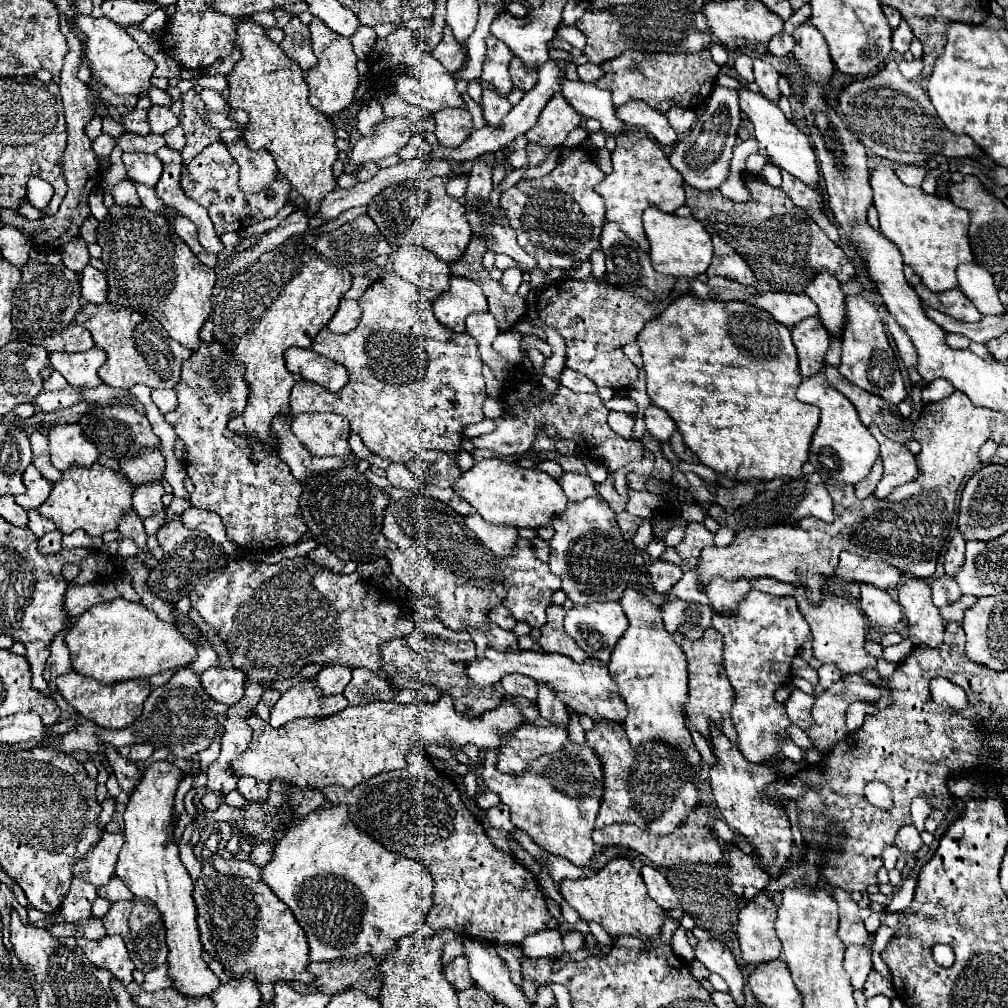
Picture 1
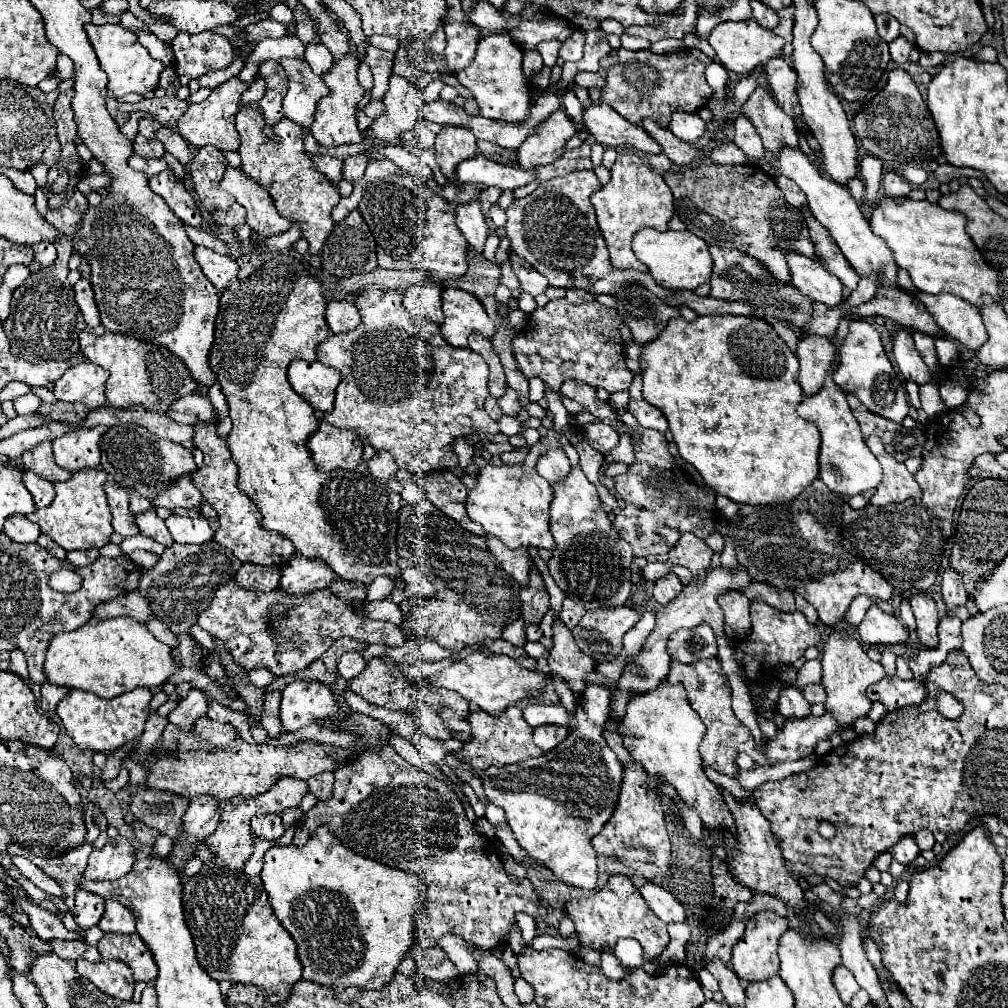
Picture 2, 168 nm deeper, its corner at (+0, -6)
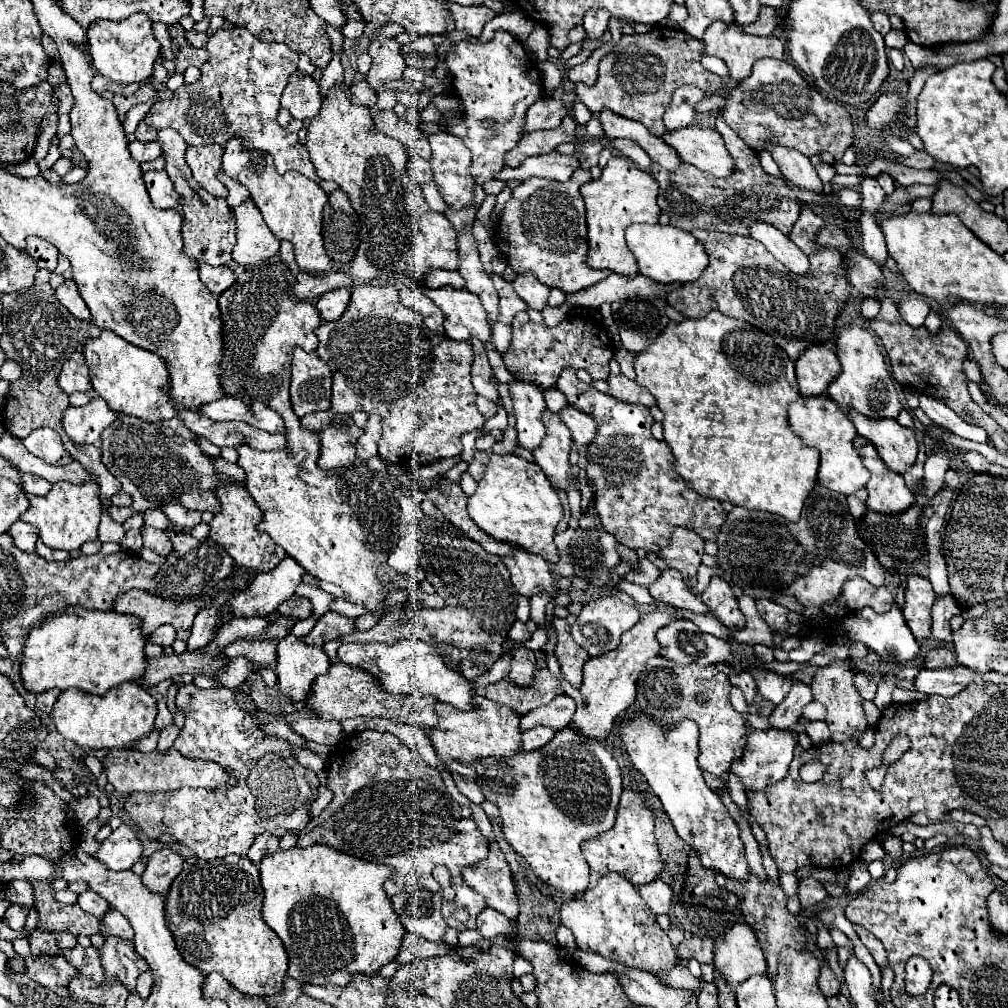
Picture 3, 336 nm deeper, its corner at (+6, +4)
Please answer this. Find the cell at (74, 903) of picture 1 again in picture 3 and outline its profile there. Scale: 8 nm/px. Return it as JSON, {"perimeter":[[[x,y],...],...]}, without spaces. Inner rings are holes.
{"perimeter":[[[88,889],[88,891],[82,891],[82,893],[78,895],[78,905],[80,905],[86,913],[96,915],[96,917],[102,917],[102,913],[106,913],[106,909],[110,907],[106,899],[102,899],[98,893],[94,893],[94,891],[90,891],[90,889]]]}

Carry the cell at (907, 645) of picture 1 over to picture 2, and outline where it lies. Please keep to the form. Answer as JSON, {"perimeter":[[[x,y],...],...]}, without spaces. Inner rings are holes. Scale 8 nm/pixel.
{"perimeter":[[[832,629],[822,651],[822,687],[826,689],[828,695],[824,707],[828,713],[832,713],[832,717],[840,723],[842,729],[850,729],[854,727],[856,719],[868,717],[872,701],[866,697],[866,689],[878,683],[882,677],[884,677],[882,665],[866,657],[866,651],[852,635],[848,635],[846,631]]]}

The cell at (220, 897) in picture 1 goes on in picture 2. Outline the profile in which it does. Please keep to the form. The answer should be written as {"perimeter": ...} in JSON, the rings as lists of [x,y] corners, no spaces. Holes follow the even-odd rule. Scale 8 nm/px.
{"perimeter":[[[204,863],[200,873],[188,877],[182,887],[184,917],[202,969],[216,981],[260,987],[272,1005],[284,1003],[302,967],[296,943],[274,917],[260,877]]]}

